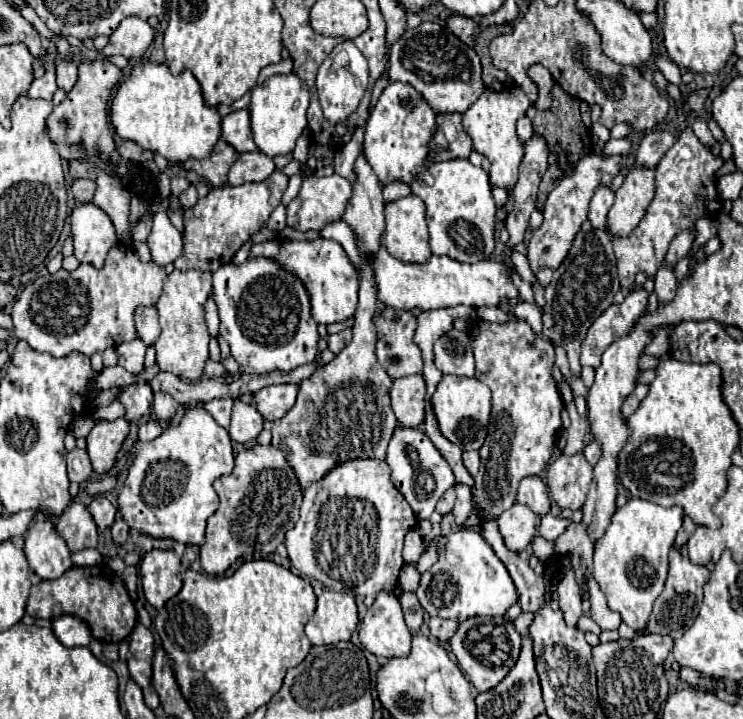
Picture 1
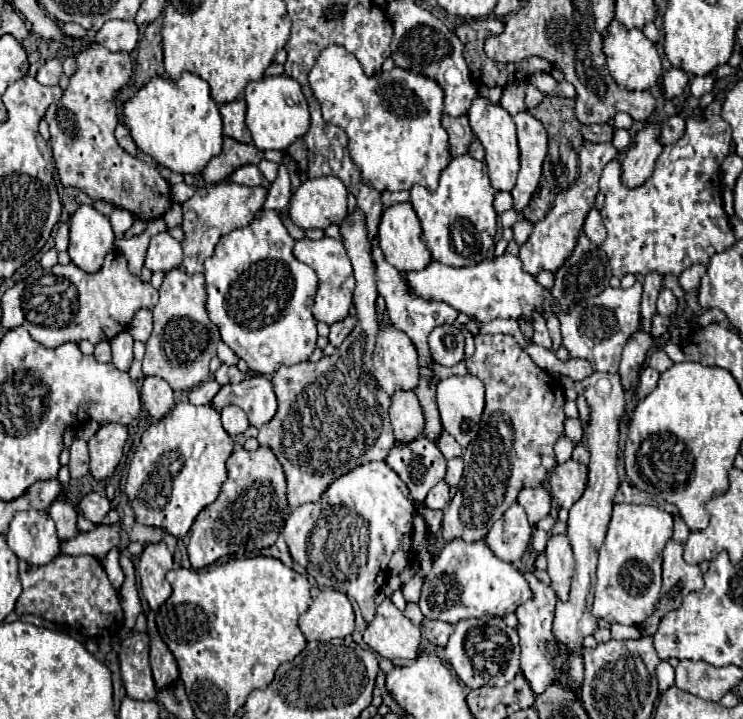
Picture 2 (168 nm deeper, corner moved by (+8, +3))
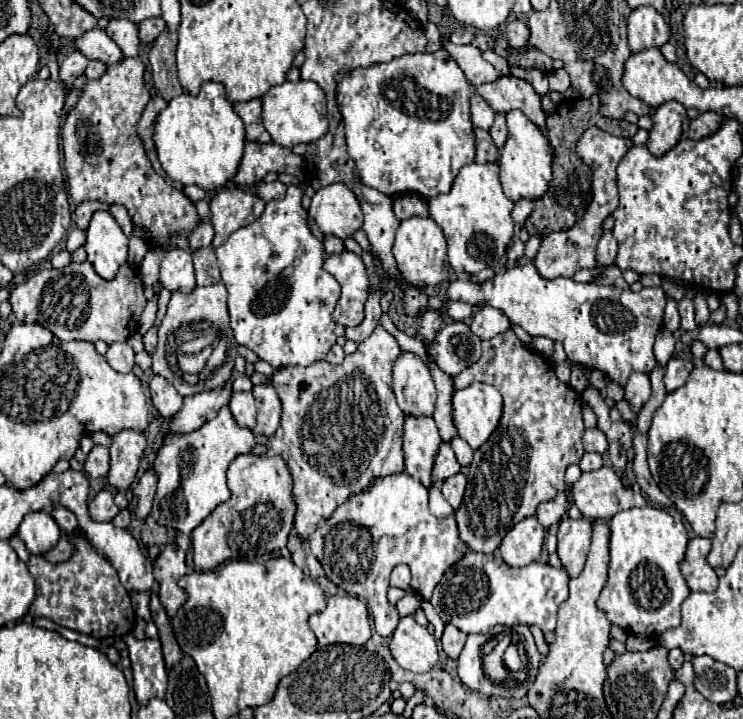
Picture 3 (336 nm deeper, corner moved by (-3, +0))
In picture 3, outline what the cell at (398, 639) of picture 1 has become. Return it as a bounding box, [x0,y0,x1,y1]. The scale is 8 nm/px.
[389,615,439,673]

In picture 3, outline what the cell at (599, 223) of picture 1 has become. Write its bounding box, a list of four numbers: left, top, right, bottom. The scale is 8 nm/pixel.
[597,231,617,267]

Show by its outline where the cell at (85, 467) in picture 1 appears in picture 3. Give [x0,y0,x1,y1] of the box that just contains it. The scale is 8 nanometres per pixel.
[85,445,109,477]

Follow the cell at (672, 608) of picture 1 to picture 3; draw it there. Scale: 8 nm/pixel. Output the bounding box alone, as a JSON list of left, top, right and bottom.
[681,537,717,591]

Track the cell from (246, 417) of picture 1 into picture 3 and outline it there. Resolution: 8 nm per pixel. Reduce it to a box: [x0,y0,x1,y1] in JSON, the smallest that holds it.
[229,391,255,427]

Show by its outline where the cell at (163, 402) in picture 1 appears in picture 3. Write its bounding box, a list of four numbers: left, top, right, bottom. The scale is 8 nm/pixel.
[151,375,183,419]

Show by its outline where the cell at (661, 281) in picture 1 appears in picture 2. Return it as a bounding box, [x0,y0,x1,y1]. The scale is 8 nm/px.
[656,288,678,316]

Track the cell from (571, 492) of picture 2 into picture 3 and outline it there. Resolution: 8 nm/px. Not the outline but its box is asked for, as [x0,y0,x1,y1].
[571,467,648,521]

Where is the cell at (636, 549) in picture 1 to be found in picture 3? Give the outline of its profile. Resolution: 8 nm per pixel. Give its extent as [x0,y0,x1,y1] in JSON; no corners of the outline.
[597,505,691,639]

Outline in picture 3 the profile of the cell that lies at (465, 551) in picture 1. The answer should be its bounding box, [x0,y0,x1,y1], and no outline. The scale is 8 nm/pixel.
[431,551,569,641]

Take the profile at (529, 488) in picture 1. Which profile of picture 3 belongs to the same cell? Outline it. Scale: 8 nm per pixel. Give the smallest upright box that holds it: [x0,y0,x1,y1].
[537,493,569,529]

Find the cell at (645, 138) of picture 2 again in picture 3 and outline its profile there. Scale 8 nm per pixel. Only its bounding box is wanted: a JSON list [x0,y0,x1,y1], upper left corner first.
[647,101,687,155]

